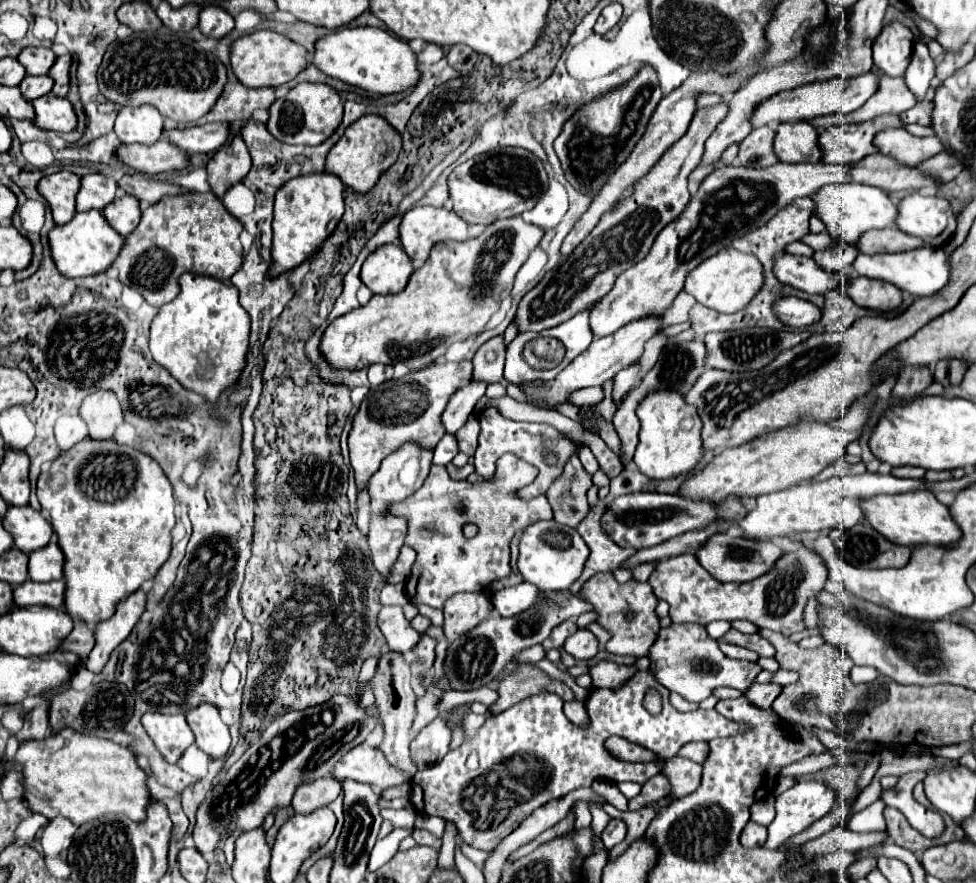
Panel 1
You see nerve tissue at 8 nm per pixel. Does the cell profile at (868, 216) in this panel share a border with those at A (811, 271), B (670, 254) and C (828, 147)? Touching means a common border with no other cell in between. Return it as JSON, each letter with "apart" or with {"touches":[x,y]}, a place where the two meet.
{"A":"apart","B":{"touches":[845,183]},"C":"apart"}

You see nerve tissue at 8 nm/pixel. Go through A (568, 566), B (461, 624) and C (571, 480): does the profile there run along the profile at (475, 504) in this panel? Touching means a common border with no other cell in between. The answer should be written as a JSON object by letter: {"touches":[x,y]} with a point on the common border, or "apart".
{"A":{"touches":[537,521]},"B":{"touches":[462,592]},"C":{"touches":[550,506]}}

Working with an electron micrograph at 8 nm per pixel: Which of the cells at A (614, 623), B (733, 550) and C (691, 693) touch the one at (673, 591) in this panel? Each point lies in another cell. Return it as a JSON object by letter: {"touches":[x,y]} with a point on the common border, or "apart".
{"A":{"touches":[652,590]},"B":{"touches":[732,581]},"C":{"touches":[690,622]}}

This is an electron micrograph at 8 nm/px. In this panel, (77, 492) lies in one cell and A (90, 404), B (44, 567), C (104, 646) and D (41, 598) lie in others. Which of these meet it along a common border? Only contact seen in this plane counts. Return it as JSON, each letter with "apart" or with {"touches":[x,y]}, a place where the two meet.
{"A":{"touches":[98,438]},"B":{"touches":[62,553]},"C":{"touches":[116,606]},"D":{"touches":[64,593]}}

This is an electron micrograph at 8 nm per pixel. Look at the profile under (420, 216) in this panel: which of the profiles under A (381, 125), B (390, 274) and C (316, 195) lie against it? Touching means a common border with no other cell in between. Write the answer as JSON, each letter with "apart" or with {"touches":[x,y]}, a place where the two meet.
{"A":"apart","B":{"touches":[408,255]},"C":"apart"}

